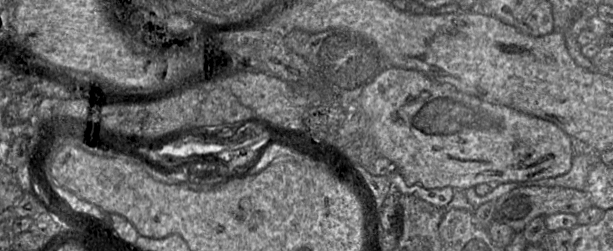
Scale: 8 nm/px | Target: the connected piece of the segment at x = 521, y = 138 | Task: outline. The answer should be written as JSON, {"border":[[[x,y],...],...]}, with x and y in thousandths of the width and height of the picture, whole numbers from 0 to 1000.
{"border":[[[631,267],[592,351],[581,418],[599,462],[599,534],[607,546],[615,614],[631,629],[666,737],[759,757],[786,729],[904,709],[923,693],[933,661],[933,550],[904,490],[762,378],[679,279]]]}

